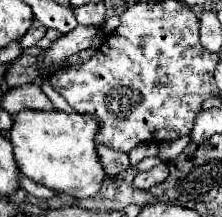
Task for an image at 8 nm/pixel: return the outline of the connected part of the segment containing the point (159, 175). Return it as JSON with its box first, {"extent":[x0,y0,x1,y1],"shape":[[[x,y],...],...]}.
{"extent":[133,163,169,191],"shape":[[[161,163],[161,165],[153,167],[151,171],[137,173],[137,175],[135,175],[135,179],[133,179],[133,187],[147,191],[147,189],[151,189],[151,187],[159,185],[161,181],[165,181],[165,177],[167,177],[167,175],[169,175],[169,169],[167,169],[167,165],[165,165],[165,163]]]}

